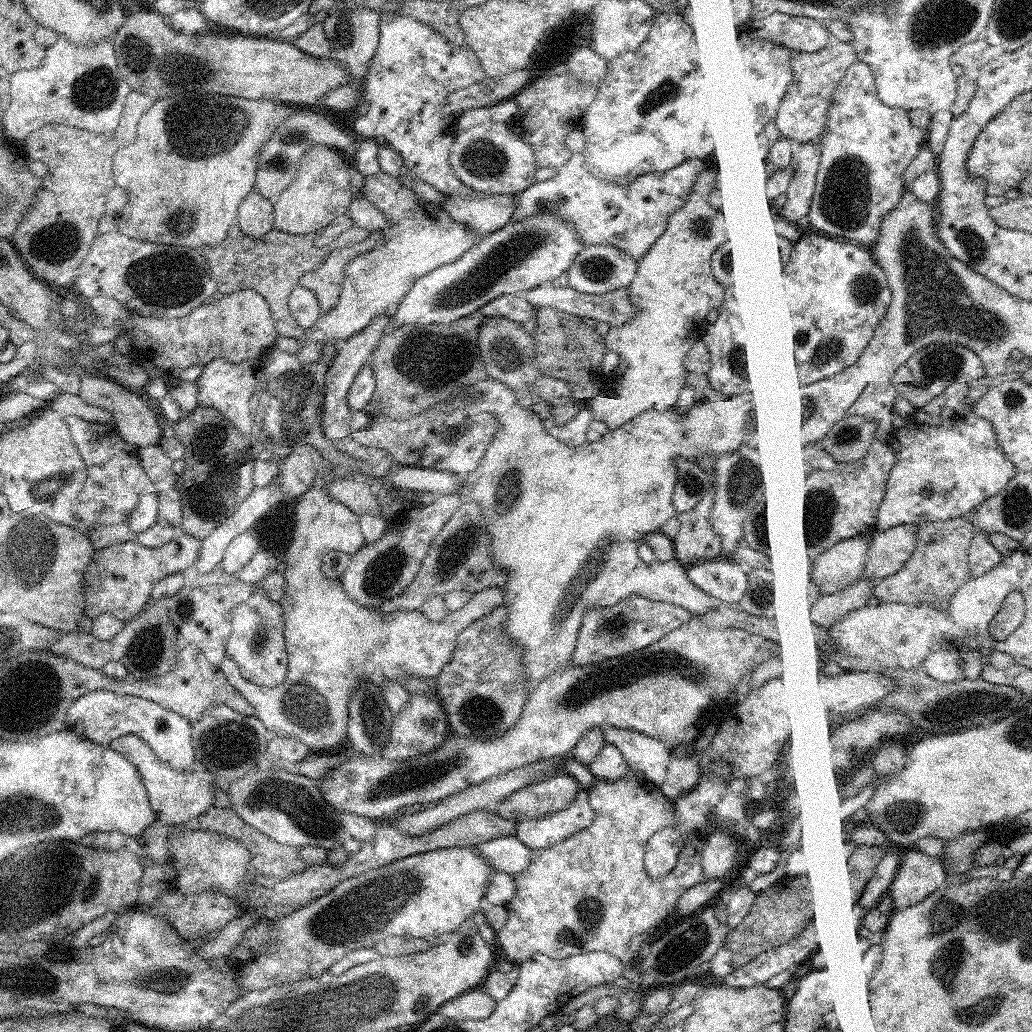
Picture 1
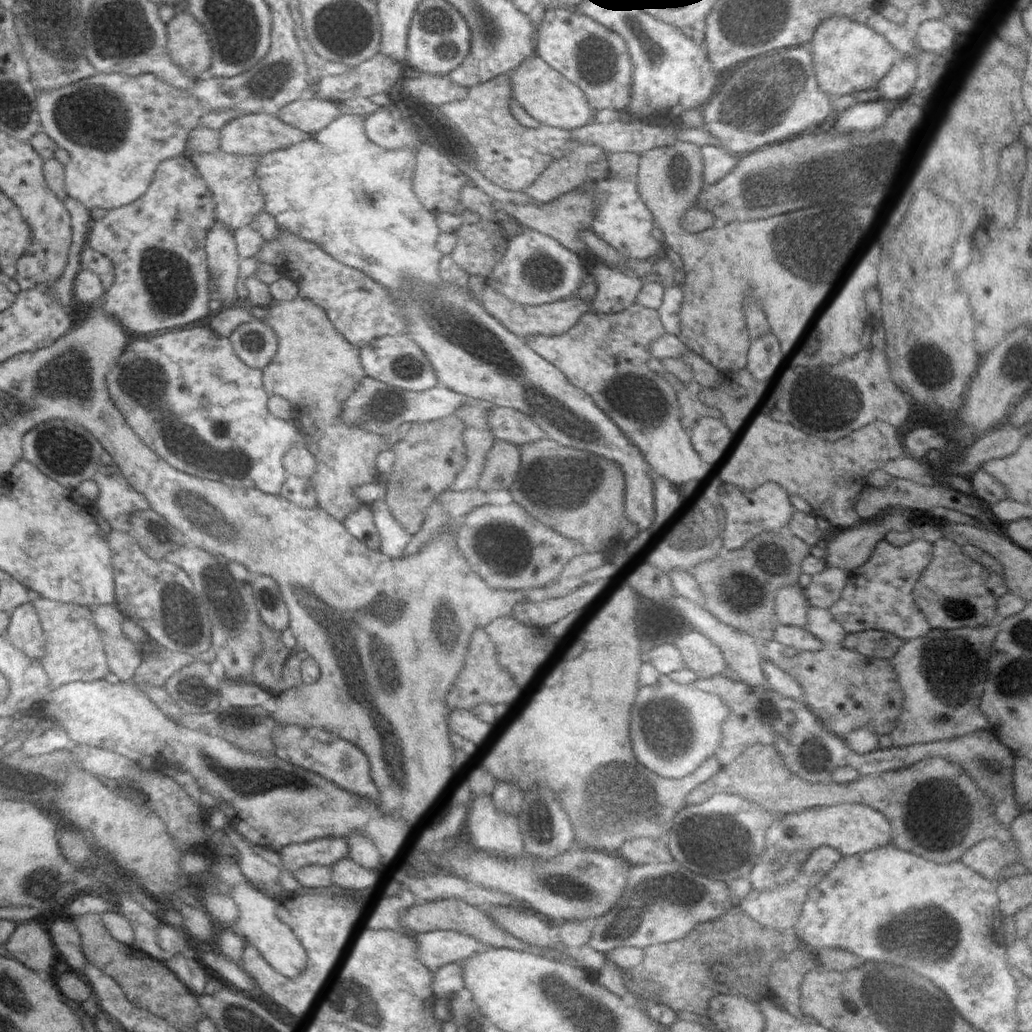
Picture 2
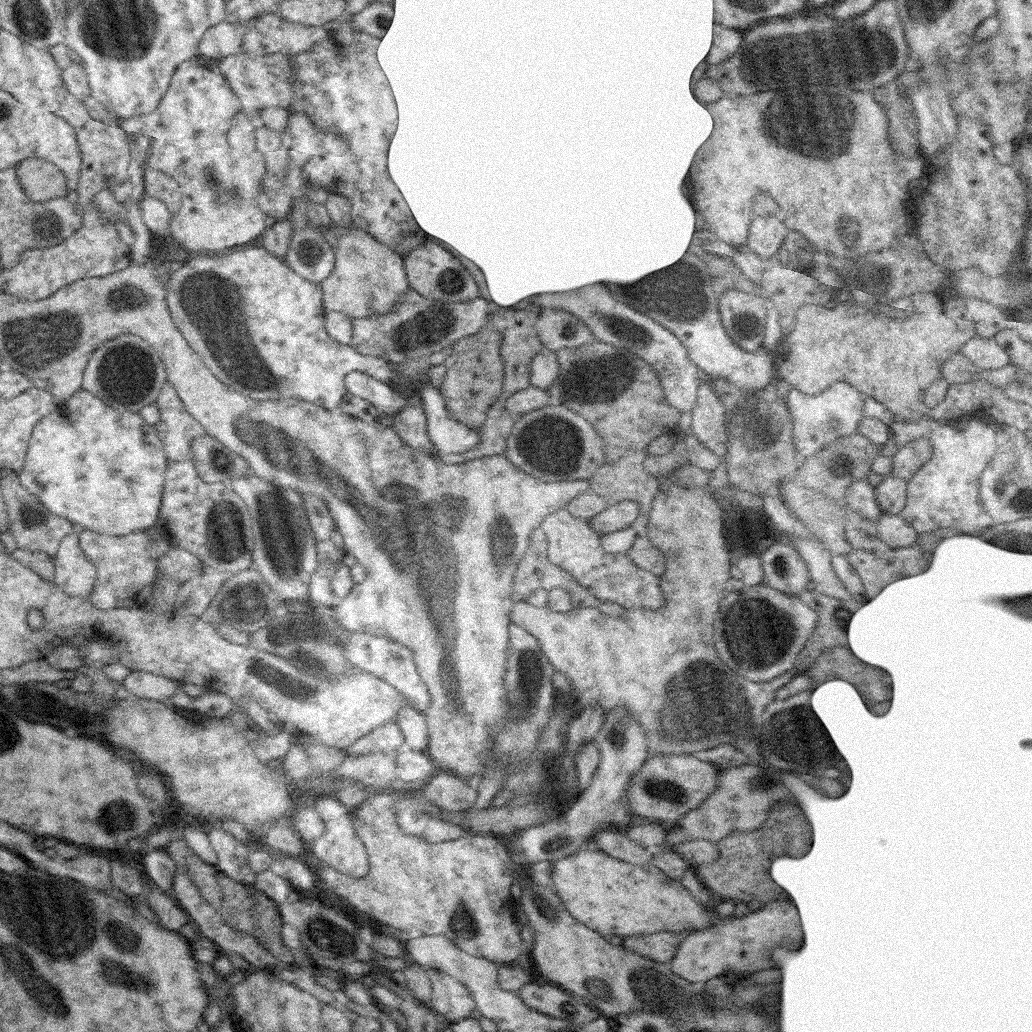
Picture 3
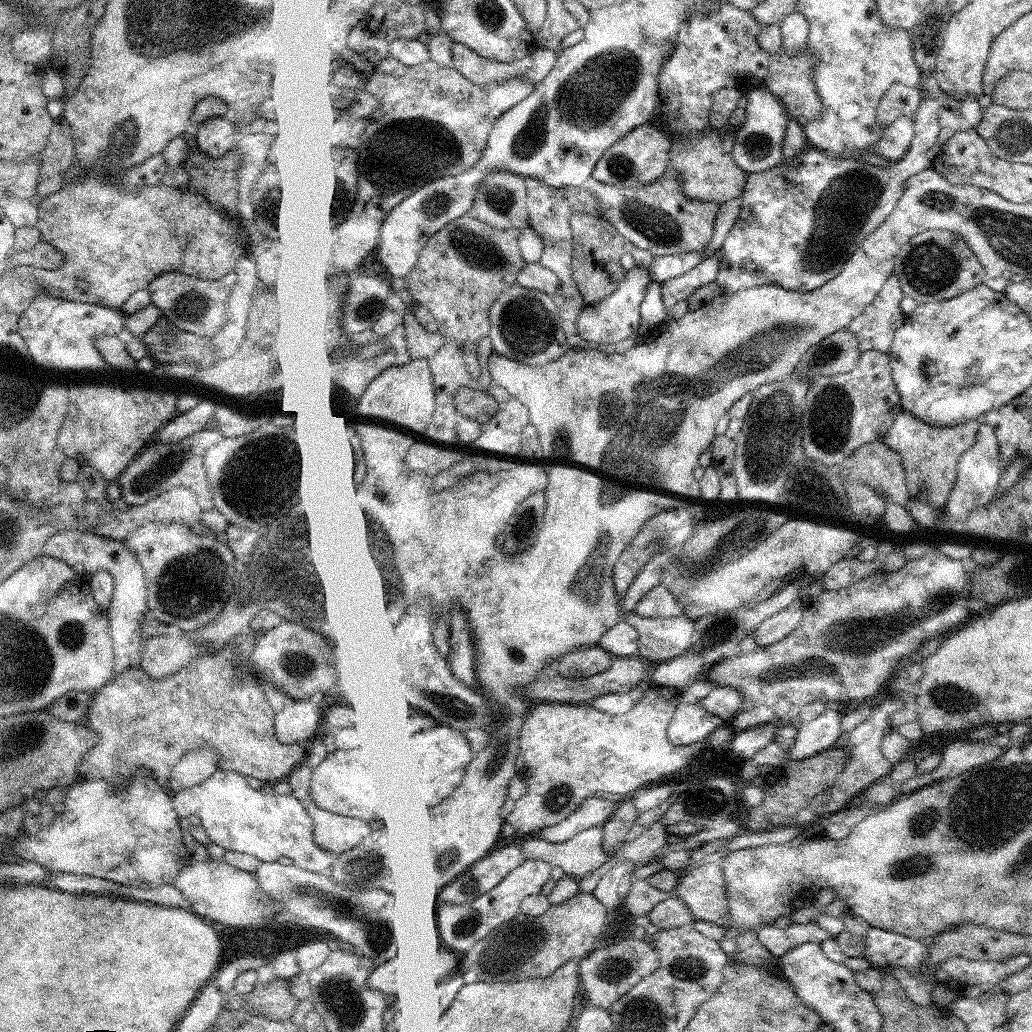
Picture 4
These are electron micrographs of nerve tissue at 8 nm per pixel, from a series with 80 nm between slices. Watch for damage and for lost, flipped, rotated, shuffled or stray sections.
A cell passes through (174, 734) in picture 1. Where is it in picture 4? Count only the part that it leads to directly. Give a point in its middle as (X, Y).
(86, 553)

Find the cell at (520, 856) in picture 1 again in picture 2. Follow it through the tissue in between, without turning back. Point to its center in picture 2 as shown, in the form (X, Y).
(445, 948)

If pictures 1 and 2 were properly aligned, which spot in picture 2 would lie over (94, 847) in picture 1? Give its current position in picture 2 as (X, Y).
(846, 960)

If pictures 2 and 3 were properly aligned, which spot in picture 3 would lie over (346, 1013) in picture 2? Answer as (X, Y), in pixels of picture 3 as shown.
(437, 924)

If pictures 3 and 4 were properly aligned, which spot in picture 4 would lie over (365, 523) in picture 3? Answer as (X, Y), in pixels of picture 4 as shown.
(693, 416)

